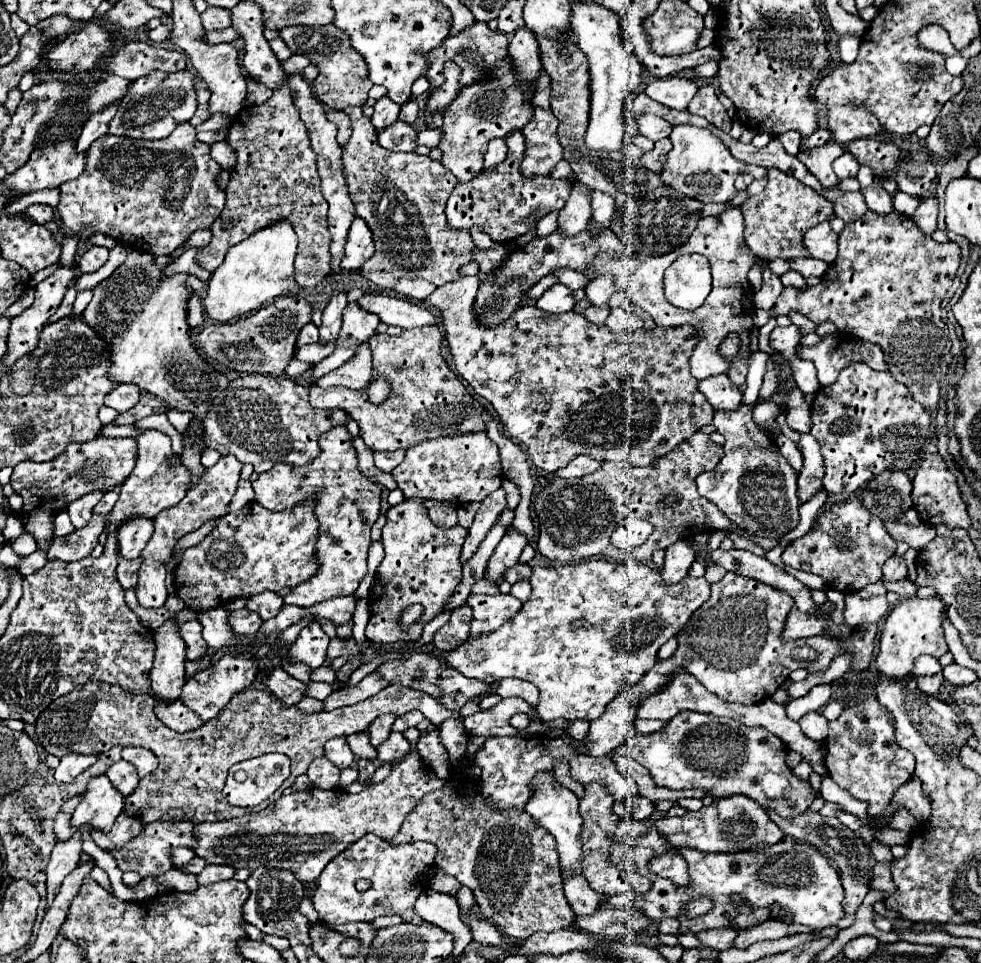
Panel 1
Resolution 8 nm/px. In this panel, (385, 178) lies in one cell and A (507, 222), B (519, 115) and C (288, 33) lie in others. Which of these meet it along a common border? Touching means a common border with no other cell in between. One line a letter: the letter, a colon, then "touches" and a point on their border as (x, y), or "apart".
A: touches (446, 216)
B: touches (449, 170)
C: touches (352, 106)

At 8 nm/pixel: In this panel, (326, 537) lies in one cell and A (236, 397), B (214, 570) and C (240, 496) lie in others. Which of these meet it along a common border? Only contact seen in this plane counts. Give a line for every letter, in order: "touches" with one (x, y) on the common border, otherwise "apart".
A: touches (309, 461)
B: touches (317, 530)
C: touches (253, 491)

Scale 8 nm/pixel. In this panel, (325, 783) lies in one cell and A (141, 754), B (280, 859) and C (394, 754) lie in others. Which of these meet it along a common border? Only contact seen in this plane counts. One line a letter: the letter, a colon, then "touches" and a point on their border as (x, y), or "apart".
A: apart
B: touches (325, 789)
C: apart

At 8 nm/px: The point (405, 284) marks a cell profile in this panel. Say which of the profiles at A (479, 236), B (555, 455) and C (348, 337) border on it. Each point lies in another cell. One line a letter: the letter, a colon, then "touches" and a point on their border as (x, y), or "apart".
A: apart
B: touches (430, 294)
C: apart

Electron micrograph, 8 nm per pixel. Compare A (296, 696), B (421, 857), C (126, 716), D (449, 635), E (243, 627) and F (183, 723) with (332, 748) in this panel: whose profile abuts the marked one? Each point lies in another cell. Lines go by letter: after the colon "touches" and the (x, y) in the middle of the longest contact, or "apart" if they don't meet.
A: apart
B: apart
C: touches (329, 739)
D: apart
E: apart
F: apart

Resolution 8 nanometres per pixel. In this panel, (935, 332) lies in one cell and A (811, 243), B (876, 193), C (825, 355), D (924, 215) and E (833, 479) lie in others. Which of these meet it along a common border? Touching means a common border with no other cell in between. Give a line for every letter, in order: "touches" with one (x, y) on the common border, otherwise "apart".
A: touches (838, 250)
B: touches (879, 213)
C: touches (872, 343)
D: touches (919, 227)
E: touches (909, 391)

